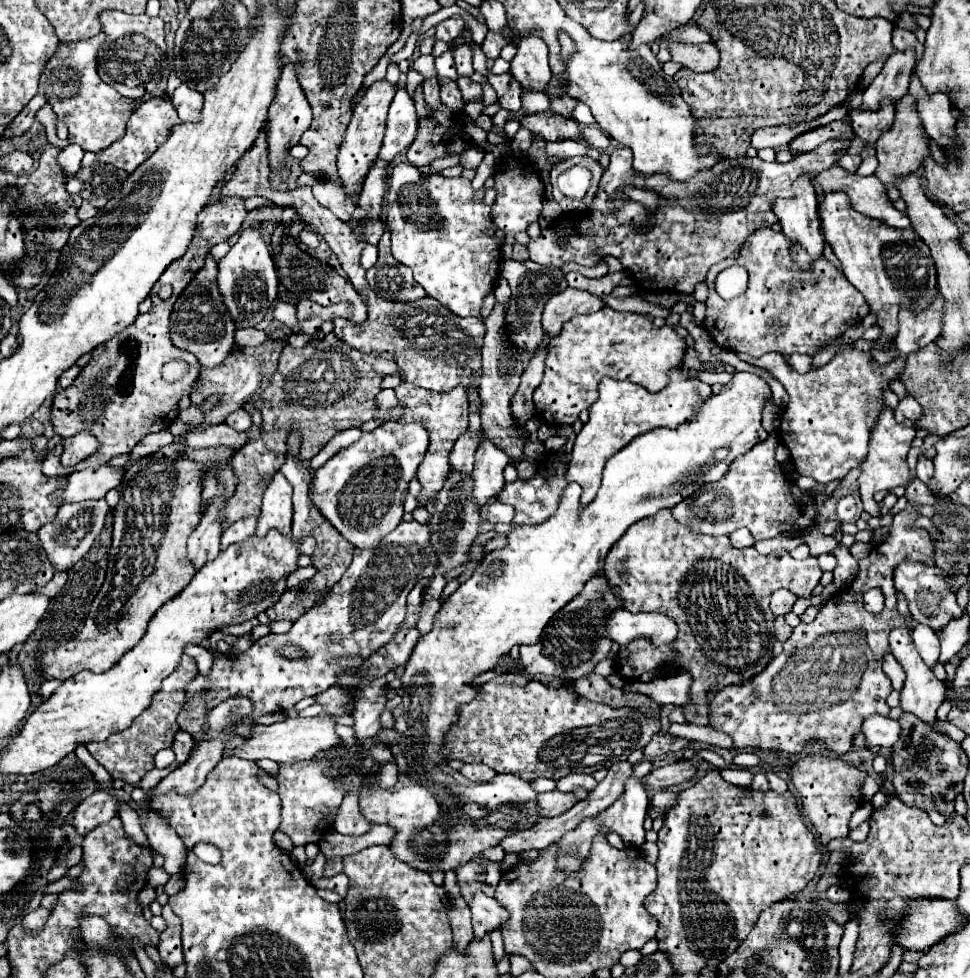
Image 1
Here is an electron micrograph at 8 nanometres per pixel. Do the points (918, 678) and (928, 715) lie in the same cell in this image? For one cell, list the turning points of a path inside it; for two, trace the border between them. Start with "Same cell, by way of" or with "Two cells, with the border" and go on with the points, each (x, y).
Same cell, by way of (924, 697)

